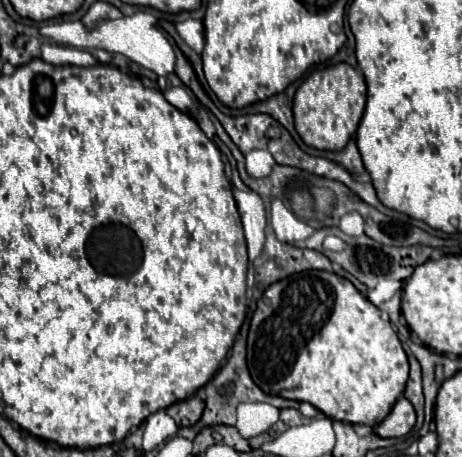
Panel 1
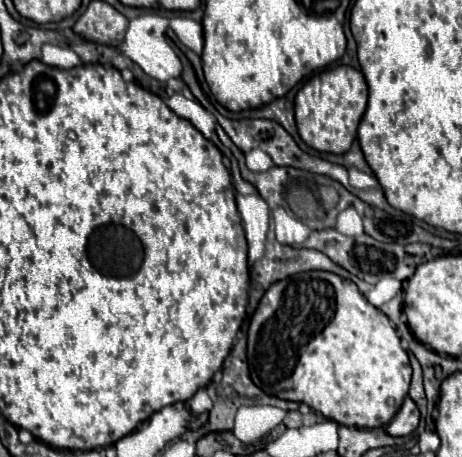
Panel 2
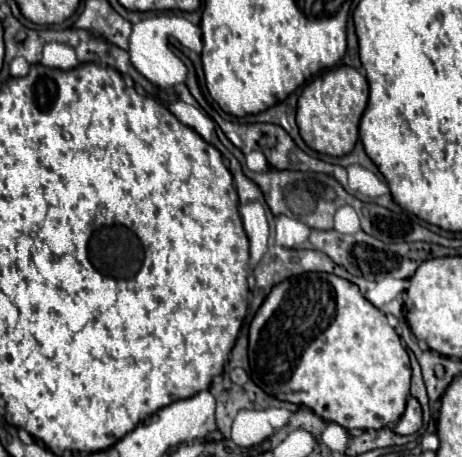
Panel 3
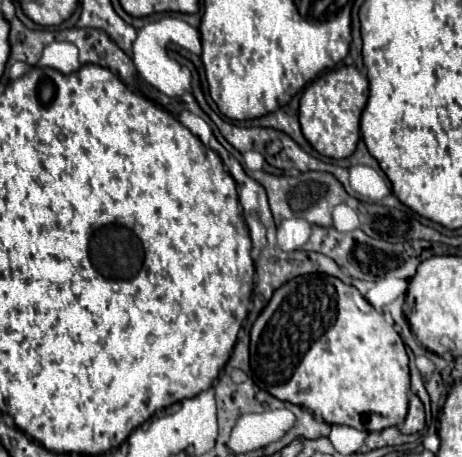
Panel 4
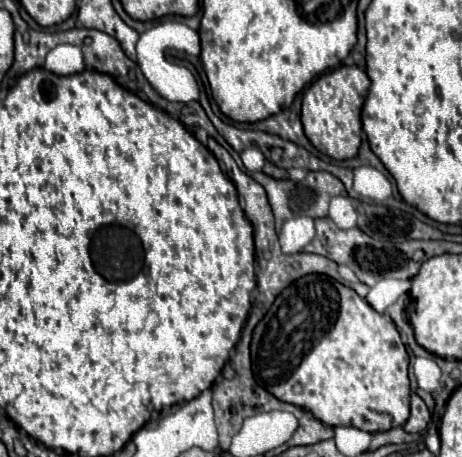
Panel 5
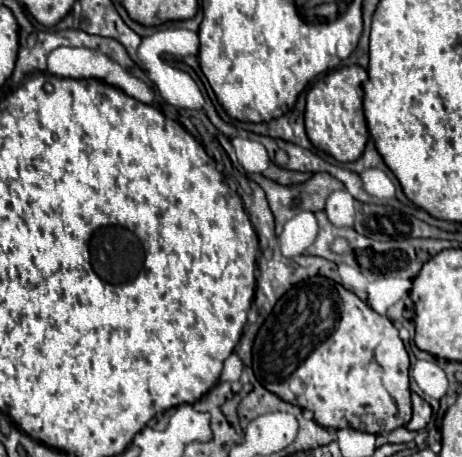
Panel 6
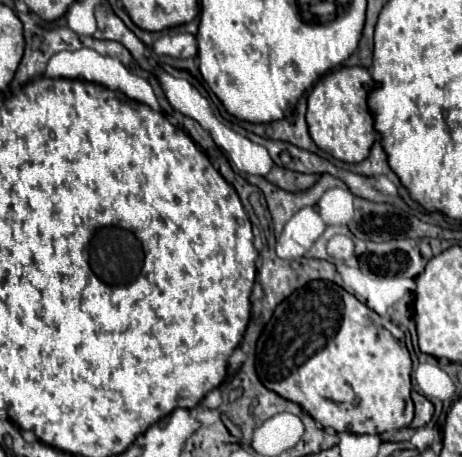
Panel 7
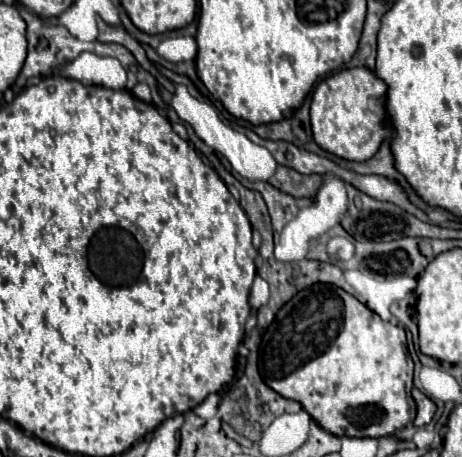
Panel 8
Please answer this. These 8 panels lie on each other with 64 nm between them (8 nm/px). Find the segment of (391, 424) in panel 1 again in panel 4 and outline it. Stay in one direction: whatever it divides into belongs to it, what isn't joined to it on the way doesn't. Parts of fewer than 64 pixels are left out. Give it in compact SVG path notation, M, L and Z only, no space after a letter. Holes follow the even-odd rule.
M410 396L410 406L408 406L408 414L406 414L406 420L404 424L400 426L400 432L404 434L416 434L416 432L422 432L424 430L424 406L420 402L418 396Z

